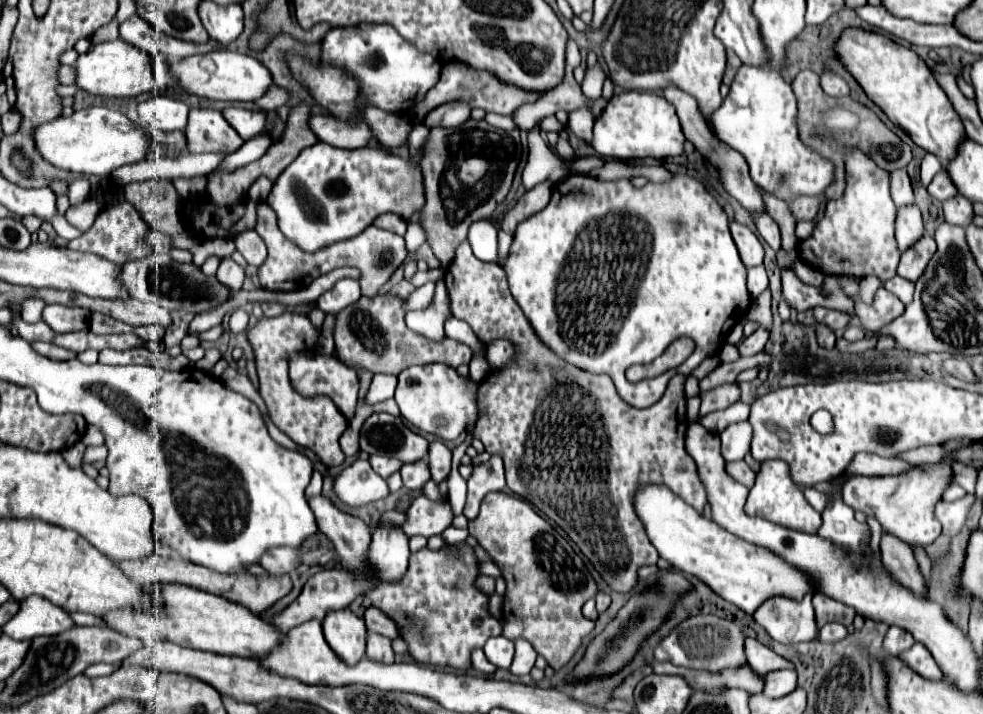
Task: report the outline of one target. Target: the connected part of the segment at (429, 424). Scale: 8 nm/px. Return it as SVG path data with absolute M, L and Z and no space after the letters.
M443 363L417 365L417 367L409 367L409 369L399 373L399 389L395 391L395 401L401 409L401 415L409 423L419 427L421 431L427 431L427 433L441 437L443 441L453 441L465 431L465 427L469 423L477 421L477 417L481 413L481 409L479 409L479 387L481 387L481 381L475 383L469 377L461 377L455 367L445 367Z

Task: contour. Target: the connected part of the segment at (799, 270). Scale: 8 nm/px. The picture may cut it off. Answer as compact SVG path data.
M797 261L797 263L793 265L793 271L795 271L807 285L813 285L813 287L821 287L821 283L823 283L823 279L825 279L825 275L823 275L821 271L815 271L815 269L811 269L809 265L803 265L803 261Z

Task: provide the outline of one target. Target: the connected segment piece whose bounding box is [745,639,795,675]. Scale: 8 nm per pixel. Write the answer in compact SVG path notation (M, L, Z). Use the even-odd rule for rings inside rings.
M757 639L745 641L745 653L747 653L749 665L761 675L767 675L769 671L777 671L777 669L795 669L793 663L789 663L785 657L777 655Z

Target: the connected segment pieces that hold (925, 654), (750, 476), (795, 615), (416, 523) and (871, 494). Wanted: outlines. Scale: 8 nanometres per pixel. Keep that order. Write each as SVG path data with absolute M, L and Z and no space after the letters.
M915 643L909 651L905 651L905 655L901 655L901 659L925 679L945 679L943 671L923 643Z
M745 461L727 463L727 473L729 473L735 481L743 483L747 489L751 489L753 483L755 483L755 473L749 469L749 465L747 465Z
M805 595L803 601L771 597L755 611L753 617L779 643L813 641L817 633L811 595Z
M419 497L413 501L407 513L407 523L403 525L405 533L433 537L443 533L453 523L453 509L449 501L431 501Z
M925 463L915 465L901 475L881 475L881 477L851 477L843 483L843 501L865 515L877 517L881 527L899 537L901 541L913 545L929 545L941 535L941 523L933 515L935 505L941 501L945 487L953 483L951 463Z

